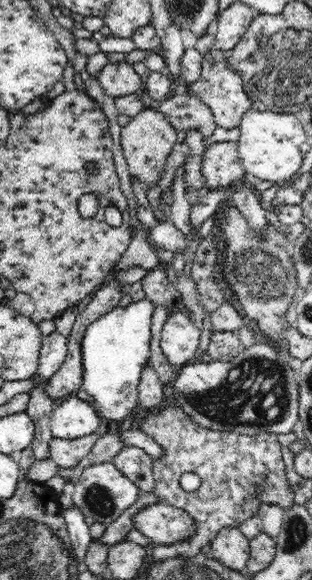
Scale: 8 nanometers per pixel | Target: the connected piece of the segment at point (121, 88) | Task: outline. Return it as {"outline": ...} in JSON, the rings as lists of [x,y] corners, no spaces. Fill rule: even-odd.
{"outline":[[[126,61],[110,62],[98,74],[104,90],[117,98],[137,92],[142,86],[142,77]]]}

